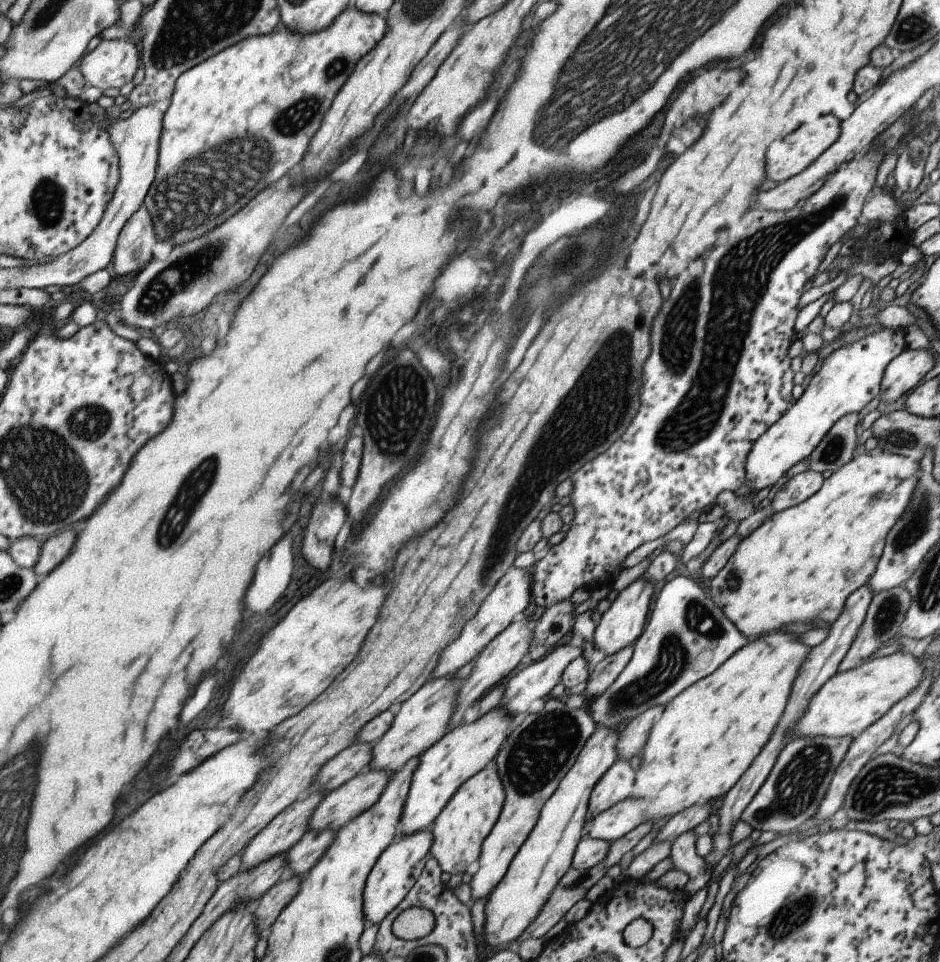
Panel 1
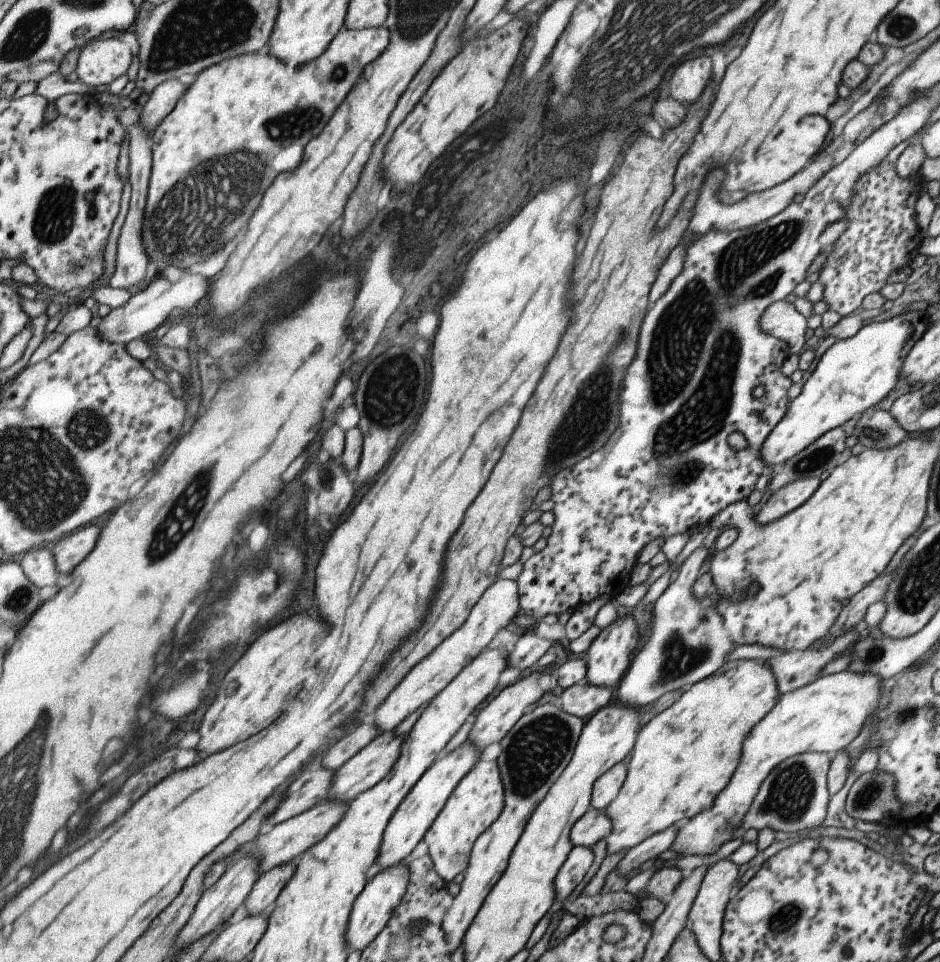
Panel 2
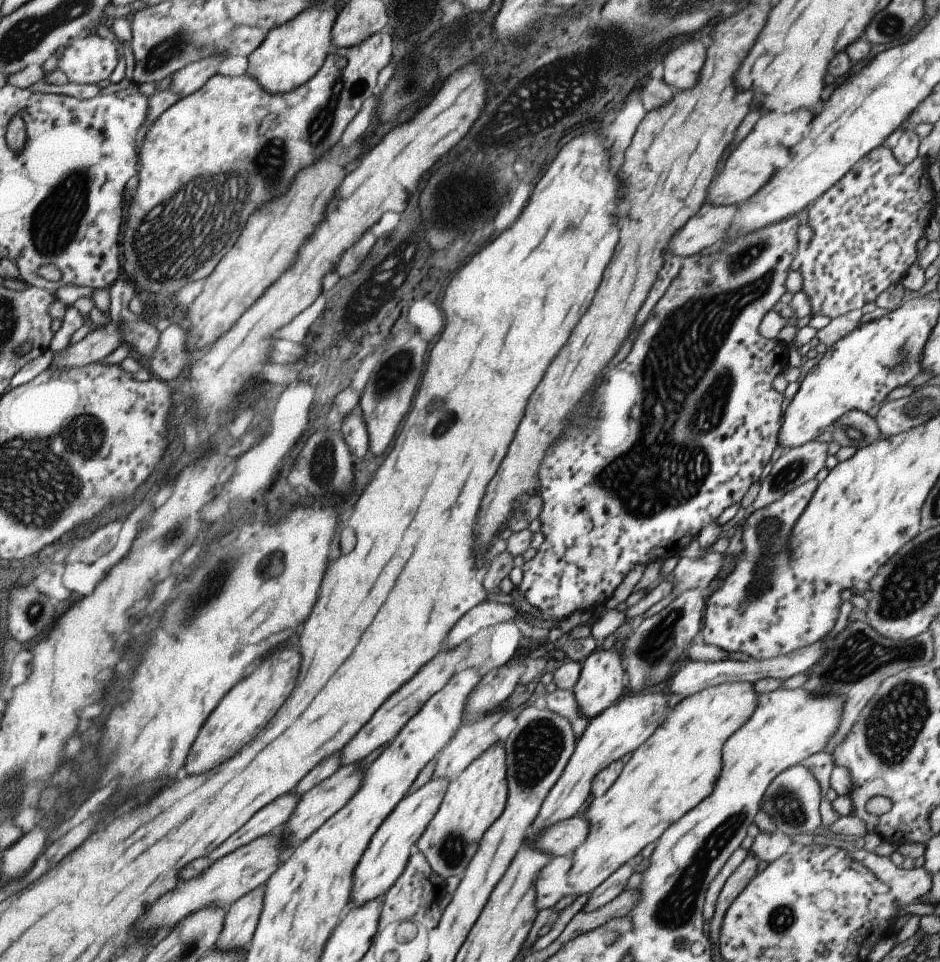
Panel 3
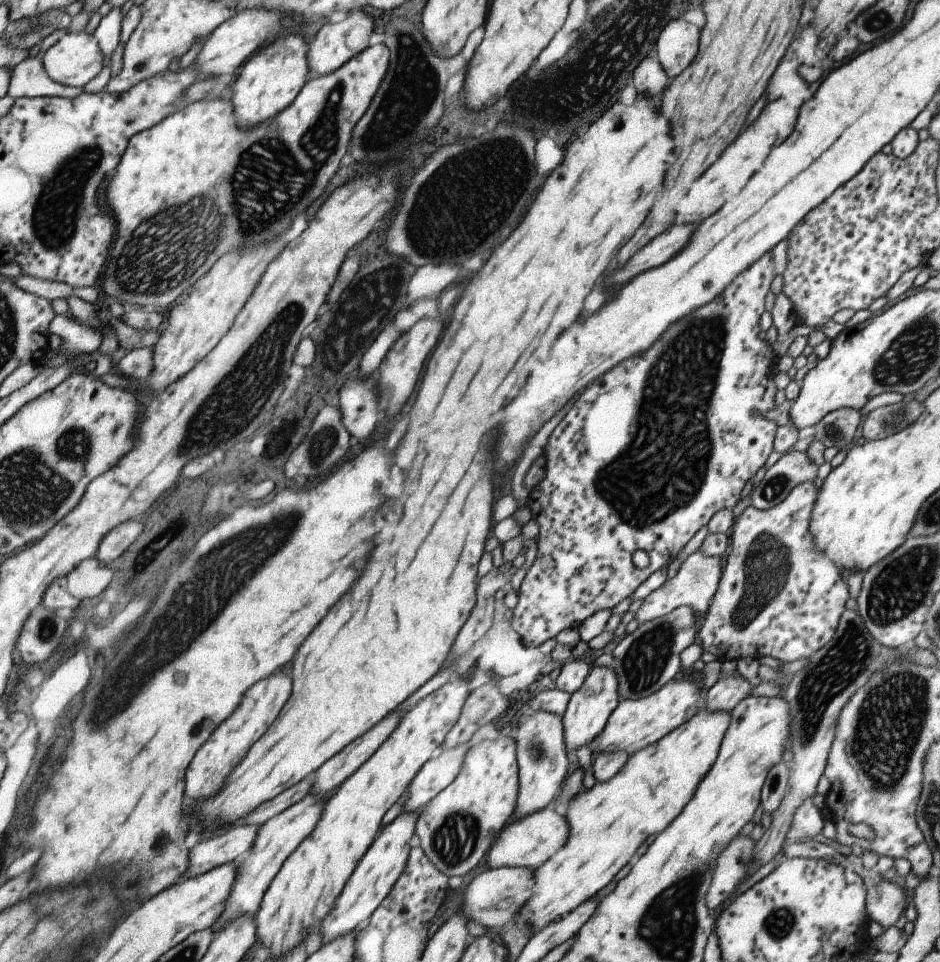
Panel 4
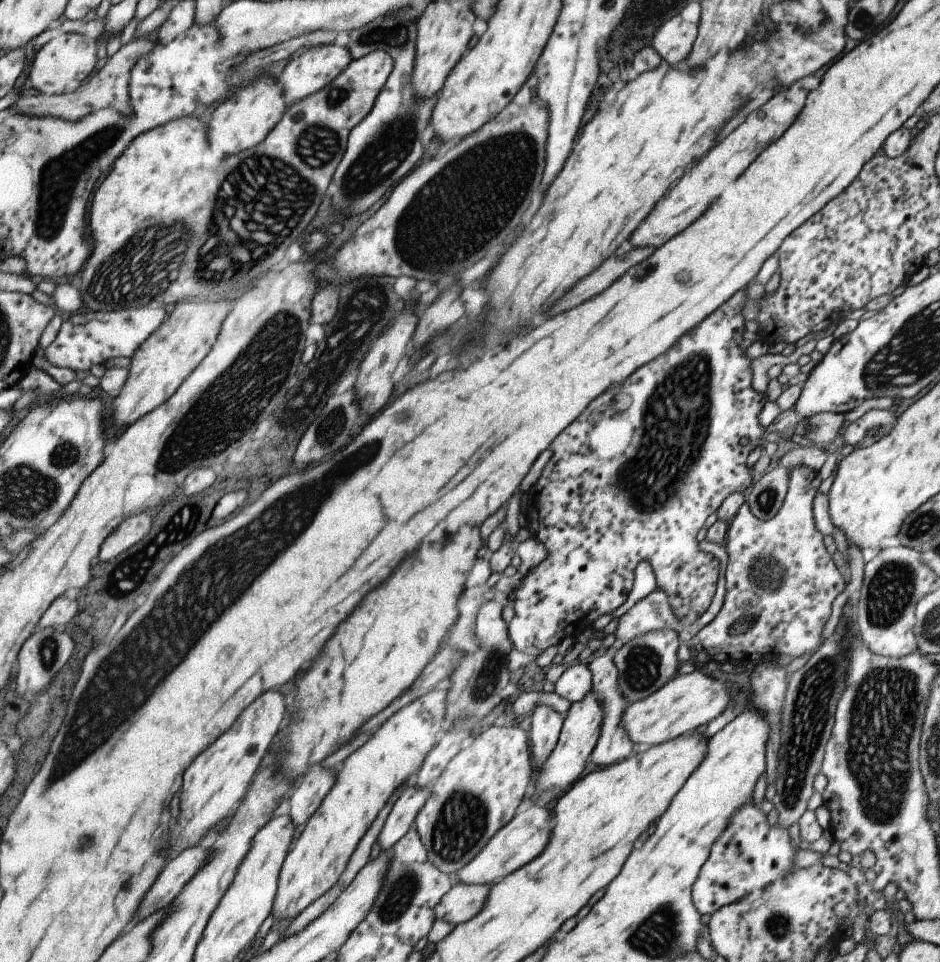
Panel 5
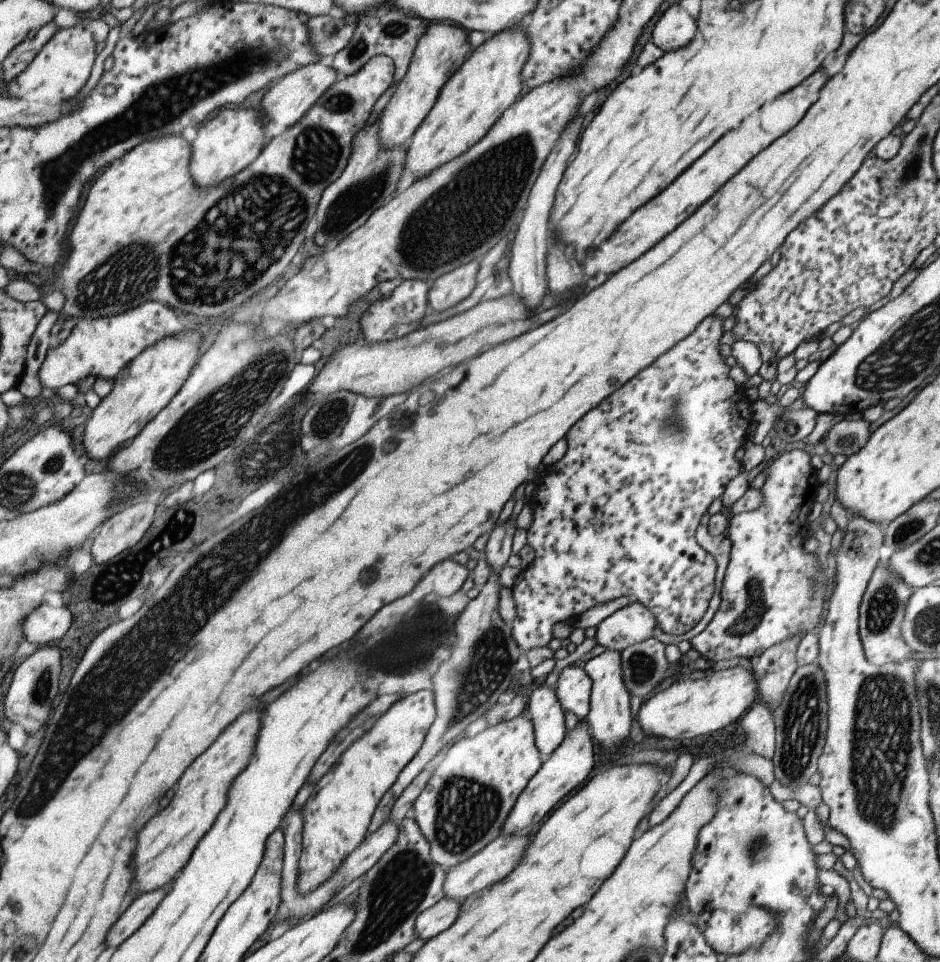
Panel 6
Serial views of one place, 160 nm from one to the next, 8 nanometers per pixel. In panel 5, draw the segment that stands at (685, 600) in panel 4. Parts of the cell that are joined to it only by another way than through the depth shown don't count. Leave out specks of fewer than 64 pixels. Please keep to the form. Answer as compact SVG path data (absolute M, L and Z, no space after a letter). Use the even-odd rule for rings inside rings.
M703 539L698 542L698 549L701 552L713 555L716 558L719 567L719 574L716 580L716 589L714 590L714 595L712 596L707 610L705 610L703 614L700 614L697 619L693 620L693 622L690 622L689 624L684 623L679 617L676 617L676 614L671 610L666 592L657 587L647 594L645 598L642 598L639 600L639 602L636 602L631 608L629 608L629 610L627 610L627 612L625 612L625 614L622 614L619 617L618 626L613 633L615 638L620 638L623 643L626 643L628 640L645 634L646 632L661 630L662 628L670 628L676 632L681 643L688 644L691 638L693 638L693 636L695 636L699 630L701 630L708 622L713 620L713 617L721 608L724 597L724 568L726 567L727 562L726 550L724 549L724 545L709 542L707 539Z

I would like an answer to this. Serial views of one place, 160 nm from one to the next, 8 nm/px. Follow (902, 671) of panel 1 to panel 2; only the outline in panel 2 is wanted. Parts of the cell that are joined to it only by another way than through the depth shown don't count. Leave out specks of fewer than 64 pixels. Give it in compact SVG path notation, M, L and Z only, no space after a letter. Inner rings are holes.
M851 670L819 677L790 692L780 691L775 706L755 726L751 726L747 738L743 740L739 764L735 766L727 786L715 796L715 800L711 802L711 808L699 812L697 816L691 816L691 818L677 822L677 834L675 834L675 840L669 849L679 855L677 858L709 855L717 852L725 842L733 839L735 830L743 822L745 812L751 808L751 802L755 800L755 794L757 794L761 782L775 766L781 764L786 758L797 756L797 754L825 752L825 754L832 755L845 746L851 745L854 738L863 733L865 724L870 721L872 713L878 709L879 696L881 696L881 680L875 674L859 674L859 672L851 672Z

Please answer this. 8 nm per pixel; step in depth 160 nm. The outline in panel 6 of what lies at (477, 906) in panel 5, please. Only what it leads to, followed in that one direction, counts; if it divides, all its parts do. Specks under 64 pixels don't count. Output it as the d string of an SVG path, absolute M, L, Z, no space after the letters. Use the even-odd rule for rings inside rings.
M443 897L441 901L418 916L416 924L418 938L429 940L429 938L441 934L443 930L451 928L457 922L459 912L461 912L461 904L457 900Z

